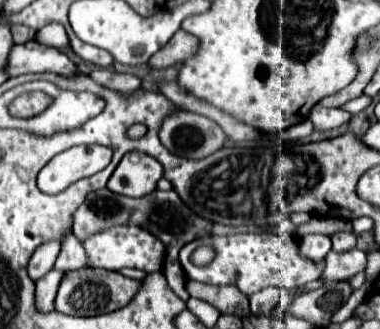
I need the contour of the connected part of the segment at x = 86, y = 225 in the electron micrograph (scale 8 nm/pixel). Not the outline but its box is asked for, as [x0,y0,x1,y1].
[73,188,211,300]

